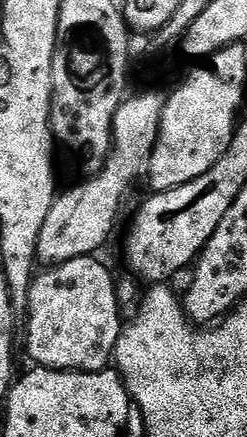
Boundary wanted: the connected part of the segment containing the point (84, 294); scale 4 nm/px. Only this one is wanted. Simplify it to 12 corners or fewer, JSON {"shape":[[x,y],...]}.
{"shape":[[95,256],[31,283],[27,352],[102,372],[121,327],[116,277]]}

